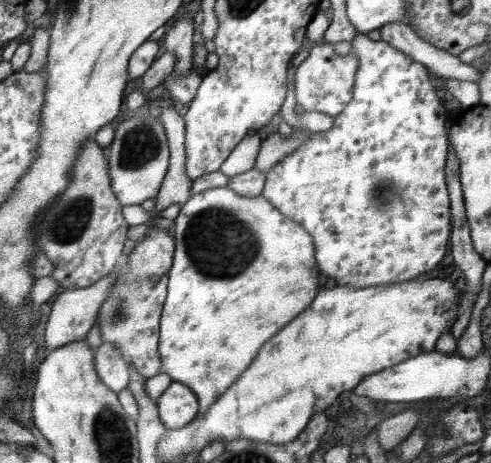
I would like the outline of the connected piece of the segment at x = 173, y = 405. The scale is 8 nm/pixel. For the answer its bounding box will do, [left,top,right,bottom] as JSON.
[156,380,199,430]

